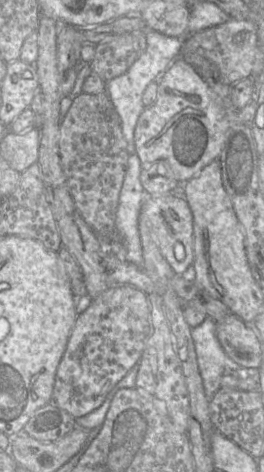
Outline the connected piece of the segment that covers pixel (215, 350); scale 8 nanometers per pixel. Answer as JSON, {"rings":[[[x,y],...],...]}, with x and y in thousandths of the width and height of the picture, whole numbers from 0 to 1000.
{"rings":[[[788,669],[723,699],[750,780],[792,845],[833,822],[833,805],[852,784],[879,773],[818,712],[818,686],[822,682]]]}

